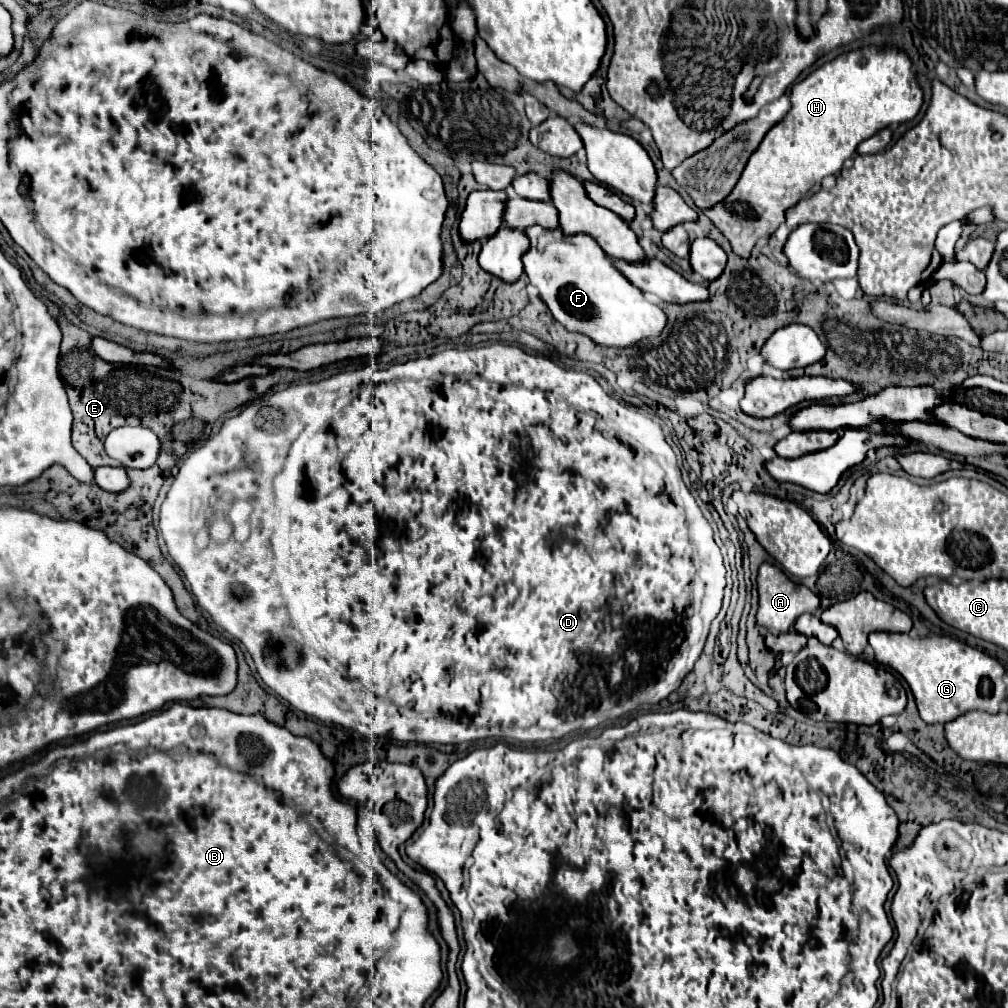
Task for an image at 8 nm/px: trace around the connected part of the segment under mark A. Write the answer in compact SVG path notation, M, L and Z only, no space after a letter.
M764 562L758 570L758 594L760 594L760 606L756 612L756 622L764 628L768 628L772 634L788 632L796 618L806 612L816 612L820 606L820 598L806 586L792 582L778 566Z

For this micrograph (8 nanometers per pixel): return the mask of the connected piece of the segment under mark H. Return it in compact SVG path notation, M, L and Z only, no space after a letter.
M866 46L840 54L832 62L826 62L814 70L808 78L794 84L792 88L792 110L784 120L768 130L758 150L750 156L736 188L718 206L704 210L704 214L714 222L714 226L730 240L732 250L748 258L758 238L770 238L776 228L784 222L784 212L794 206L812 186L820 184L826 176L834 176L842 170L844 162L854 156L856 146L874 136L878 130L890 124L902 124L912 120L922 106L922 88L912 70L912 60L904 50L892 46Z

